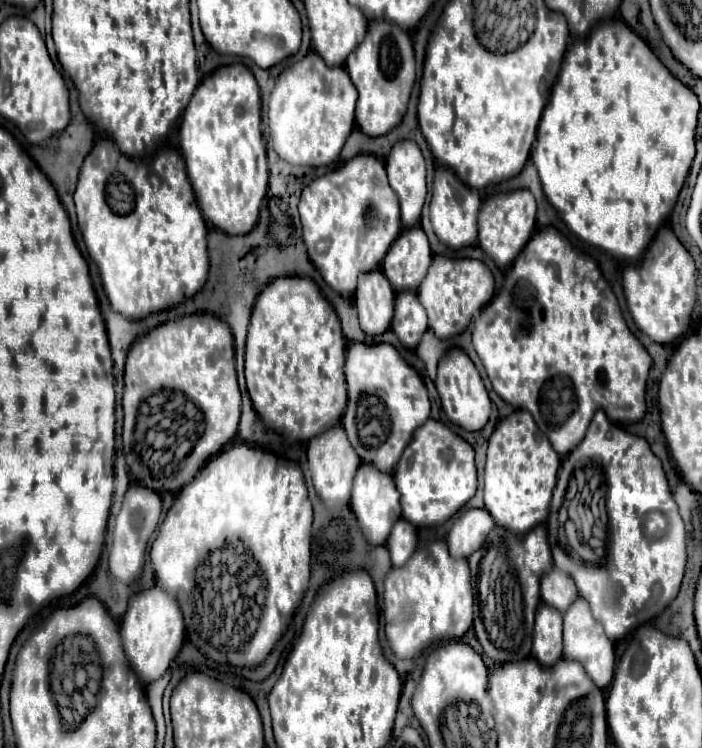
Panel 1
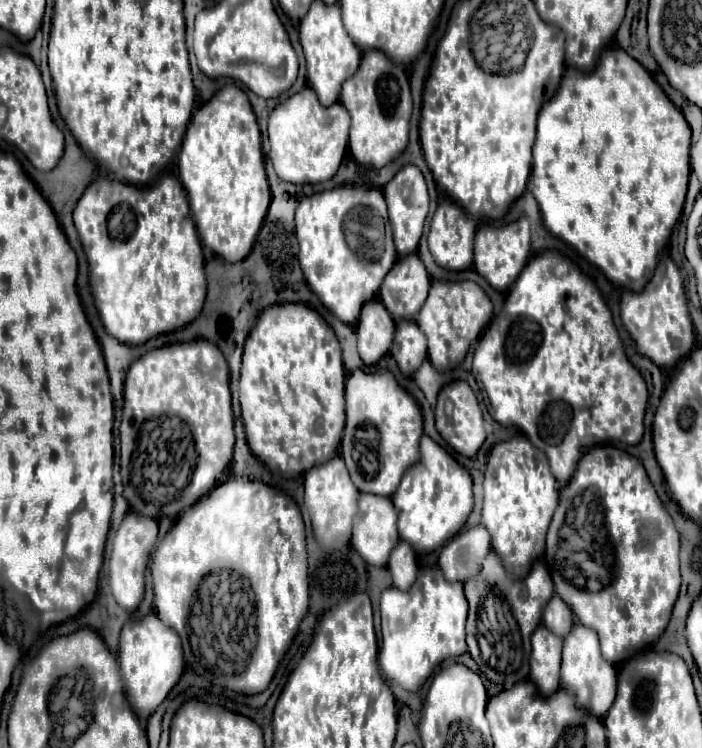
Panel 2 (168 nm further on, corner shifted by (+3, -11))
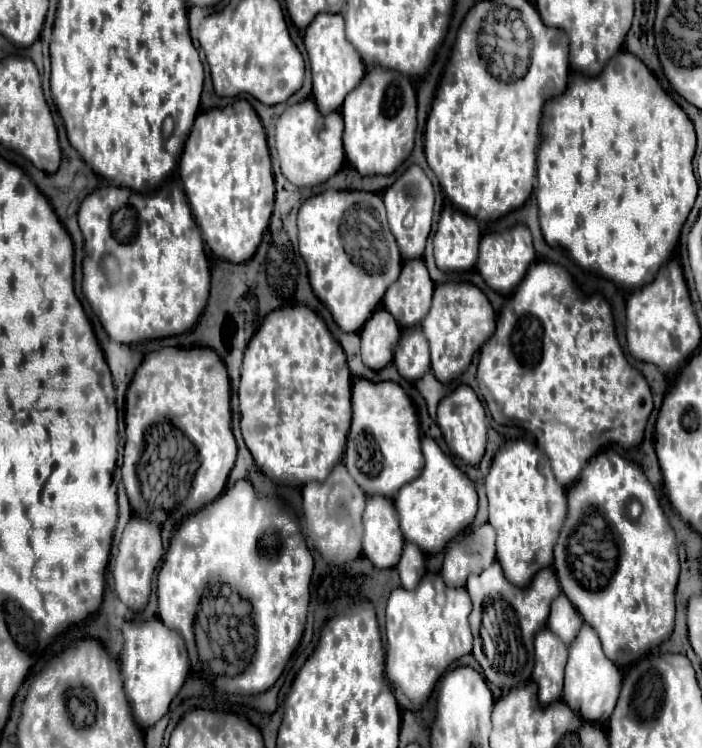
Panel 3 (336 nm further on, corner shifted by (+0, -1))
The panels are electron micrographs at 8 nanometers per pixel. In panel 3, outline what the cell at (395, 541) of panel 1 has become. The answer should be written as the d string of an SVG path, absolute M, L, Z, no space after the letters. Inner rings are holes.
M405 543L397 571L401 577L401 585L405 589L415 589L415 585L421 581L425 573L425 553L417 545Z

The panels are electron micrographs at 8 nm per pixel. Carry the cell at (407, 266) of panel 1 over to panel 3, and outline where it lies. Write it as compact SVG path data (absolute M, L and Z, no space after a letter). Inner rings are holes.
M421 259L405 261L401 277L387 289L383 307L399 321L403 329L415 327L431 309L433 281Z

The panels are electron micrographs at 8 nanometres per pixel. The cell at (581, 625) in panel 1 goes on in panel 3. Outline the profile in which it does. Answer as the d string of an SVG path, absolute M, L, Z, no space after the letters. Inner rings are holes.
M583 625L577 639L569 645L569 661L565 669L565 689L563 689L563 703L571 707L571 711L587 723L599 723L603 727L617 703L619 689L621 689L621 671L613 661L609 661L601 649L601 641L589 625Z

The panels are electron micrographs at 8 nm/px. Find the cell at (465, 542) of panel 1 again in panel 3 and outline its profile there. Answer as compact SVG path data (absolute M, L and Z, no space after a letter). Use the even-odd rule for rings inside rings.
M489 523L483 527L469 527L447 545L441 577L451 587L465 587L467 577L471 573L481 573L483 569L487 569L491 561L495 561L495 529Z

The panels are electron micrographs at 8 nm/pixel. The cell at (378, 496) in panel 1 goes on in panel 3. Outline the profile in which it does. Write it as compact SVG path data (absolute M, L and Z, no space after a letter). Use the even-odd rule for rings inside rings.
M367 497L363 513L363 553L377 569L391 569L403 551L403 533L391 499Z

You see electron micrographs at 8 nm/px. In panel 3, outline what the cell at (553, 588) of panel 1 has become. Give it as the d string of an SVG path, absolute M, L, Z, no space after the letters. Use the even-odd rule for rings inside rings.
M559 595L551 603L551 615L547 627L551 633L555 633L565 645L571 645L583 625L583 619L579 617L577 609L571 605L571 601L565 595Z

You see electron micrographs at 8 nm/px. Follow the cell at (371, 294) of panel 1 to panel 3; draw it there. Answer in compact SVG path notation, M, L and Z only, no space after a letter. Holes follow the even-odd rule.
M377 309L359 331L363 363L373 371L387 367L393 359L393 349L399 341L399 335L401 327L391 317L391 313Z

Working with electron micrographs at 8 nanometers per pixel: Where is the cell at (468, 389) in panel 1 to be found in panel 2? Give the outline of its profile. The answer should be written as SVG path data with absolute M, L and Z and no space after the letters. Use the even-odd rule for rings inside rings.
M462 379L458 381L452 381L448 385L442 387L442 391L438 393L438 405L436 405L436 429L438 433L448 441L448 445L466 455L466 457L474 457L476 451L480 449L480 445L484 443L486 439L486 433L484 433L484 419L482 419L482 411L480 411L480 405L478 405L478 399L474 395L474 391L470 389L470 385ZM452 401L452 415L446 413L446 403Z

